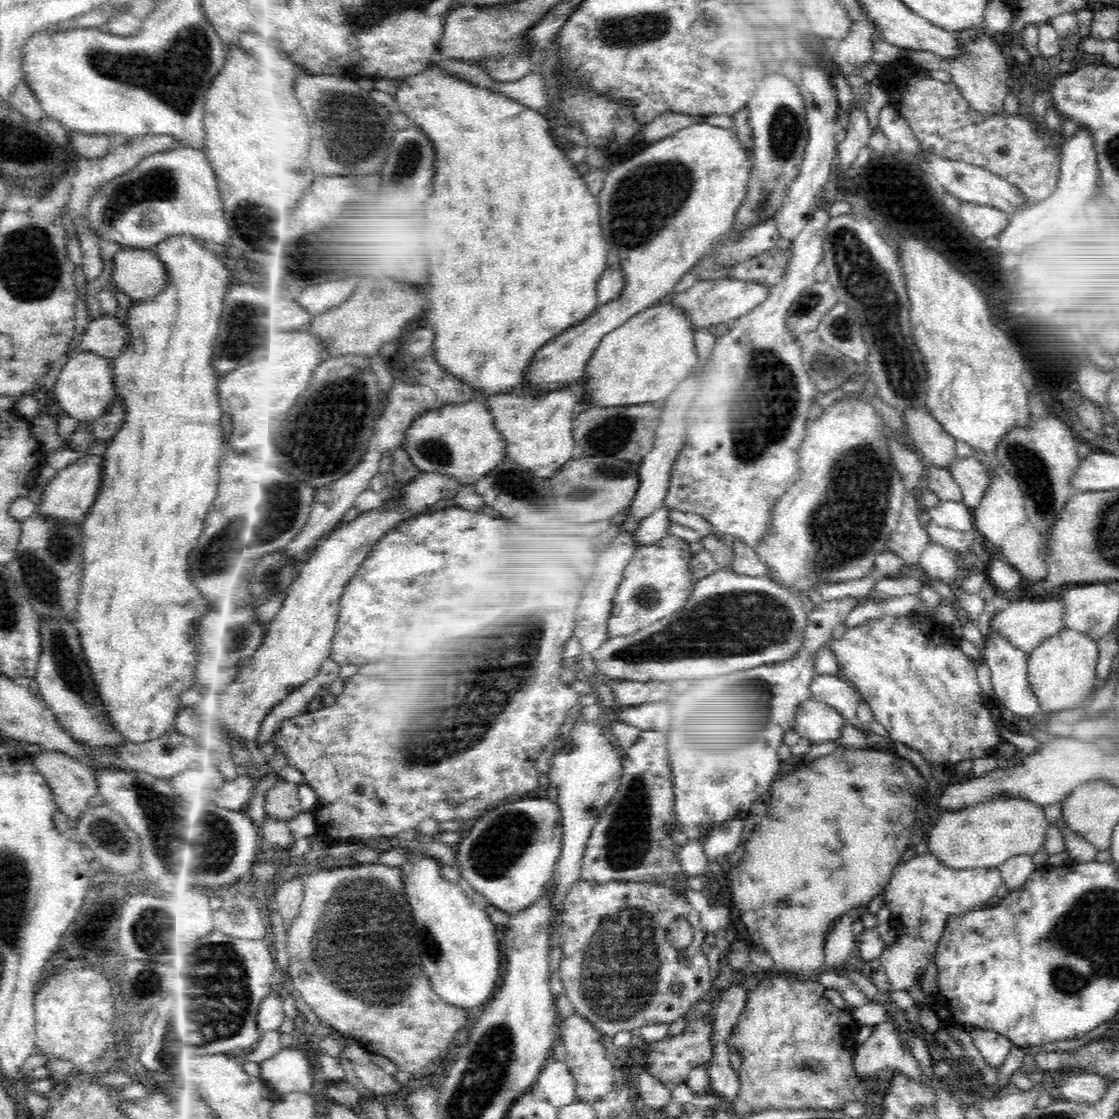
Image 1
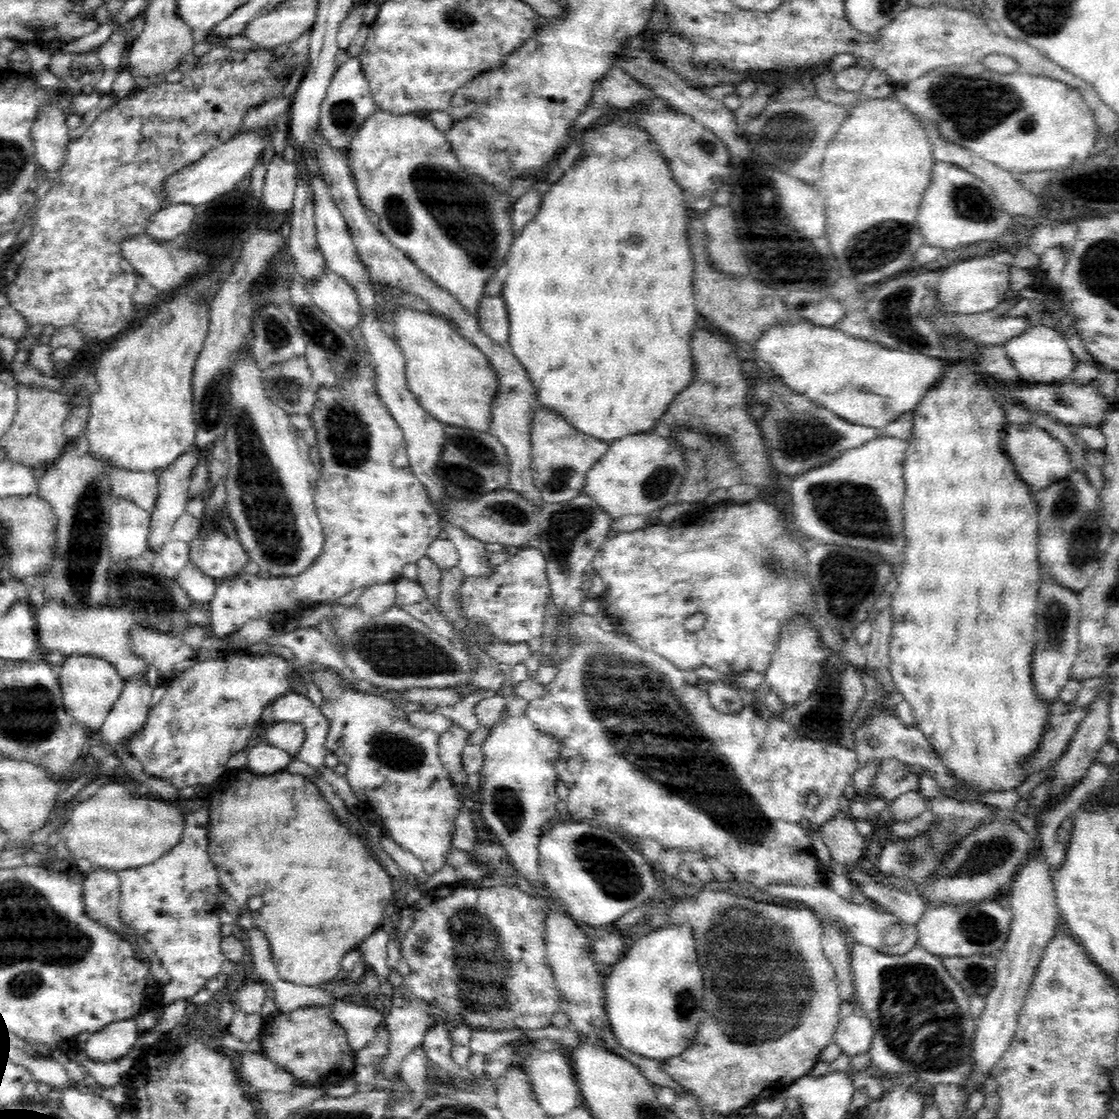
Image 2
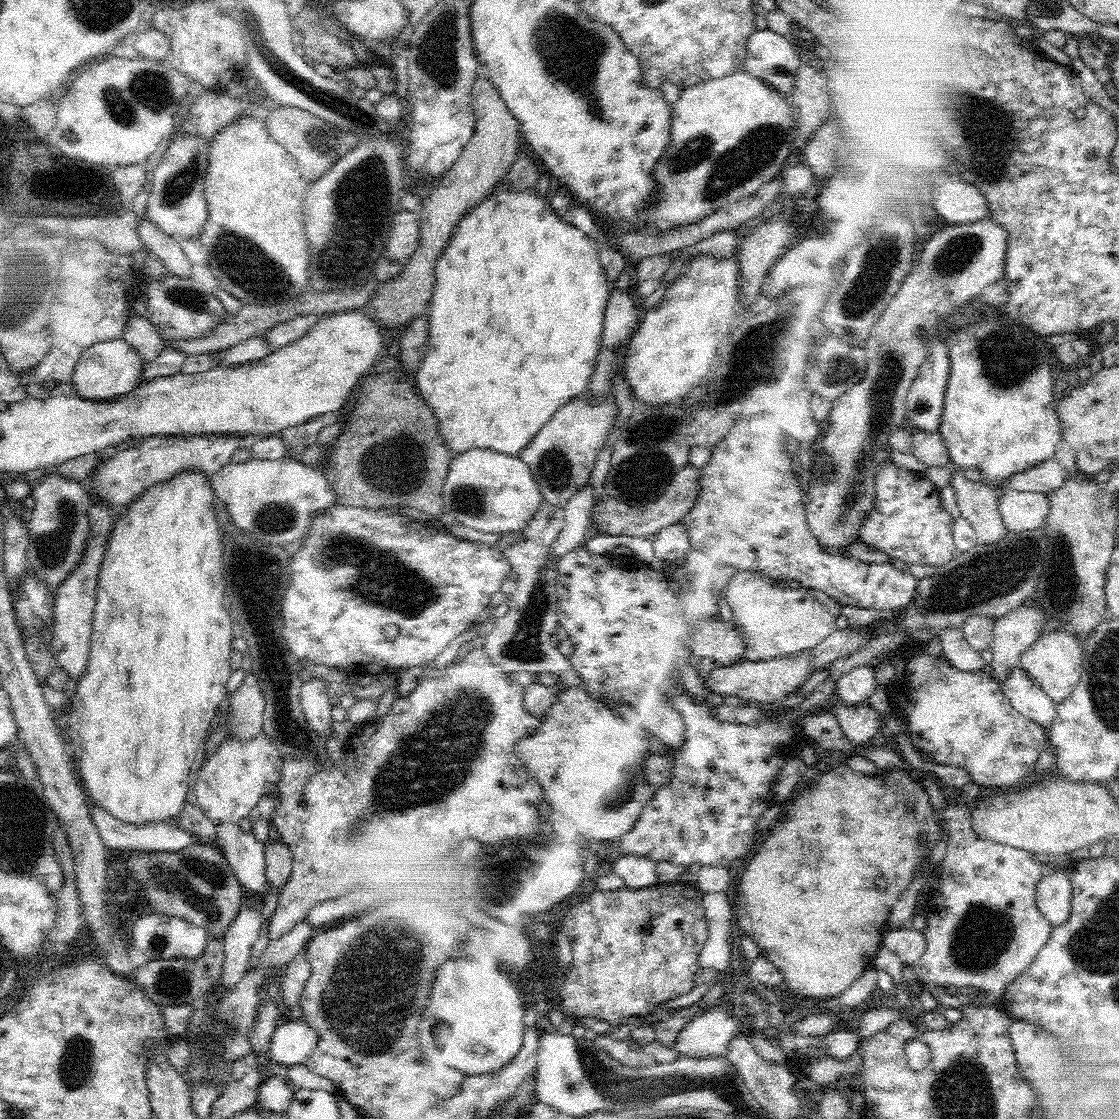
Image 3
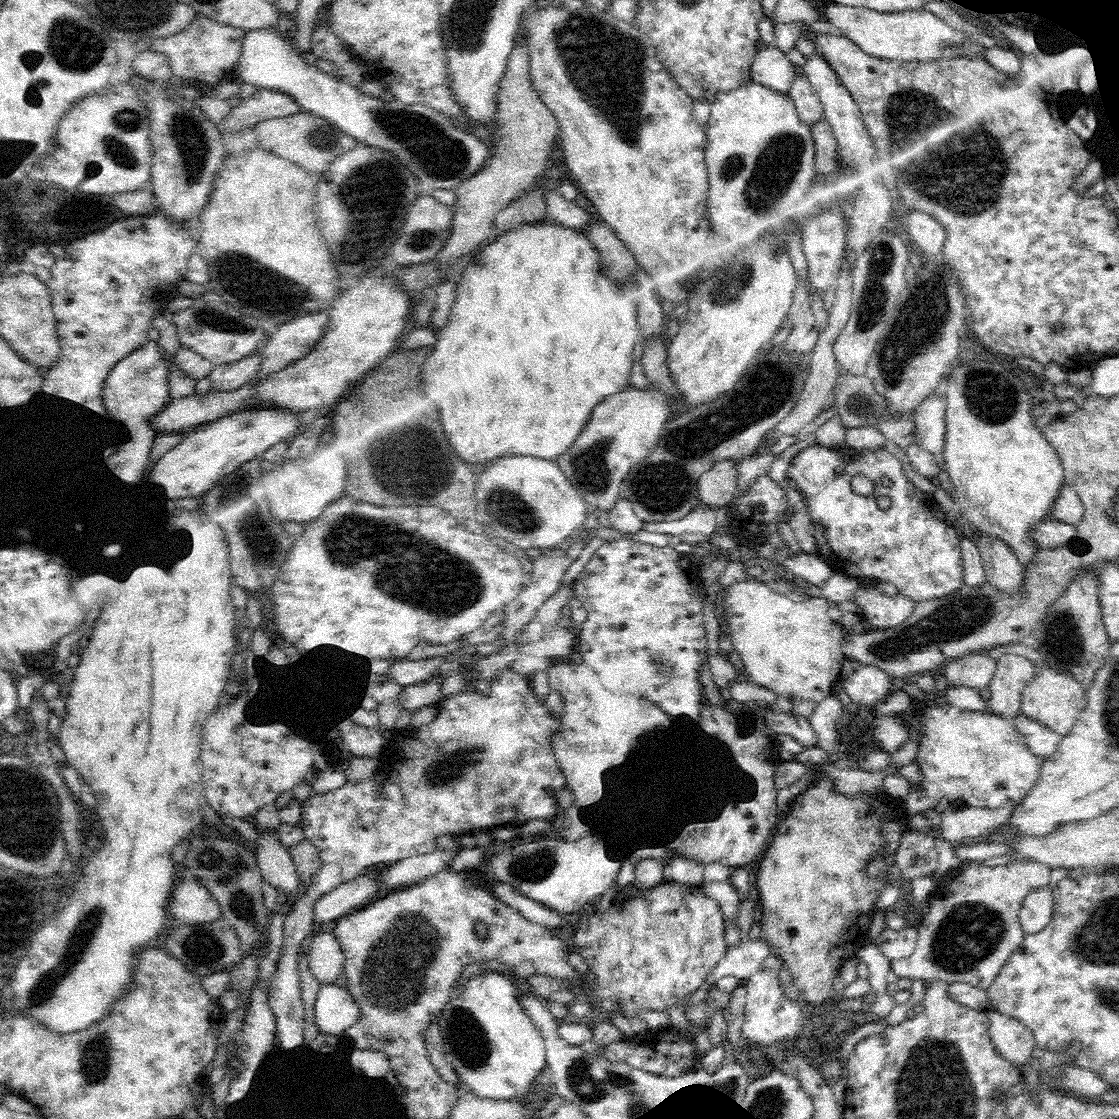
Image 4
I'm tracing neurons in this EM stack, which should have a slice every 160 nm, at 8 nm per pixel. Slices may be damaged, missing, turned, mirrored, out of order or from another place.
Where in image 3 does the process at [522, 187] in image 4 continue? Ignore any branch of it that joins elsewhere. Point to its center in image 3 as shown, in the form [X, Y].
[488, 159]

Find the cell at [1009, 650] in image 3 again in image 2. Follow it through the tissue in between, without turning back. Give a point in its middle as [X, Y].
[105, 633]

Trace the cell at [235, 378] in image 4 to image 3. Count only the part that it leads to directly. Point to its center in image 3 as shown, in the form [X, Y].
[257, 349]

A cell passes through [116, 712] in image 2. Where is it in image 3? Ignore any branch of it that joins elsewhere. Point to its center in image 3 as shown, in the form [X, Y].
[1027, 698]

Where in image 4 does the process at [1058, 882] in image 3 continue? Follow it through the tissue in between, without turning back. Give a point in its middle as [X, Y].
[1037, 911]

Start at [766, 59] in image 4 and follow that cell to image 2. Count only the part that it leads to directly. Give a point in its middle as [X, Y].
[346, 102]

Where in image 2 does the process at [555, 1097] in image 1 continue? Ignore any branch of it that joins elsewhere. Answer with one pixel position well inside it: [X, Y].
[551, 1078]

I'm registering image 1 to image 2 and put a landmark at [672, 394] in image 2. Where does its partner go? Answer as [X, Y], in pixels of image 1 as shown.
[447, 379]

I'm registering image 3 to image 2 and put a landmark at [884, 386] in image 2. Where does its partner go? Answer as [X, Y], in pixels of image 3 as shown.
[240, 404]

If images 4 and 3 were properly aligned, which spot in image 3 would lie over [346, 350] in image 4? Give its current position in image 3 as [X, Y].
[336, 357]

